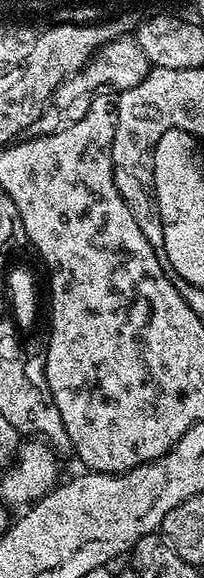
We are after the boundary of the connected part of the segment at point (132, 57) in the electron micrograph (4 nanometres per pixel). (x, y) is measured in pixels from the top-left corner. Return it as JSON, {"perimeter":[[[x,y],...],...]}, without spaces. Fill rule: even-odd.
{"perimeter":[[[124,34],[107,44],[102,44],[91,61],[77,74],[73,74],[61,86],[57,86],[51,99],[47,101],[43,113],[37,118],[33,132],[37,136],[48,136],[65,130],[73,122],[81,122],[93,102],[101,92],[118,94],[137,86],[147,77],[149,65],[141,46],[130,35]]]}

